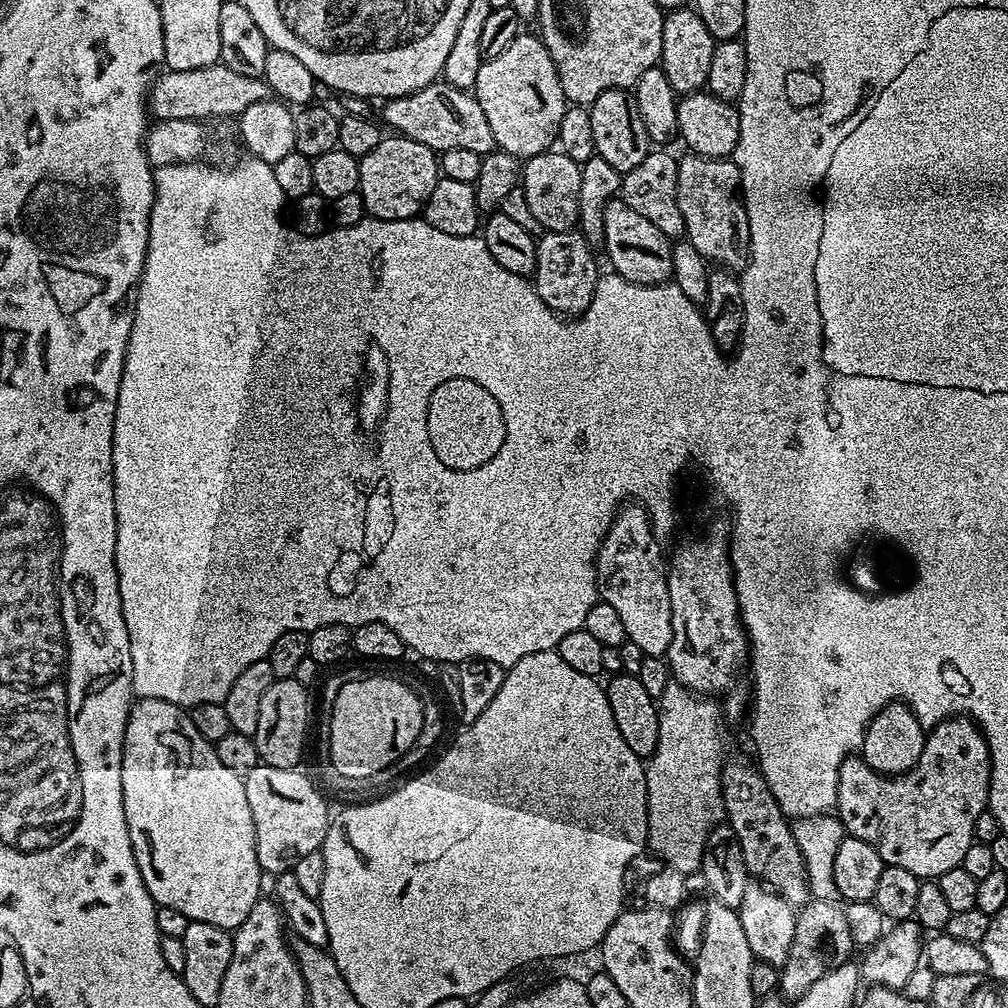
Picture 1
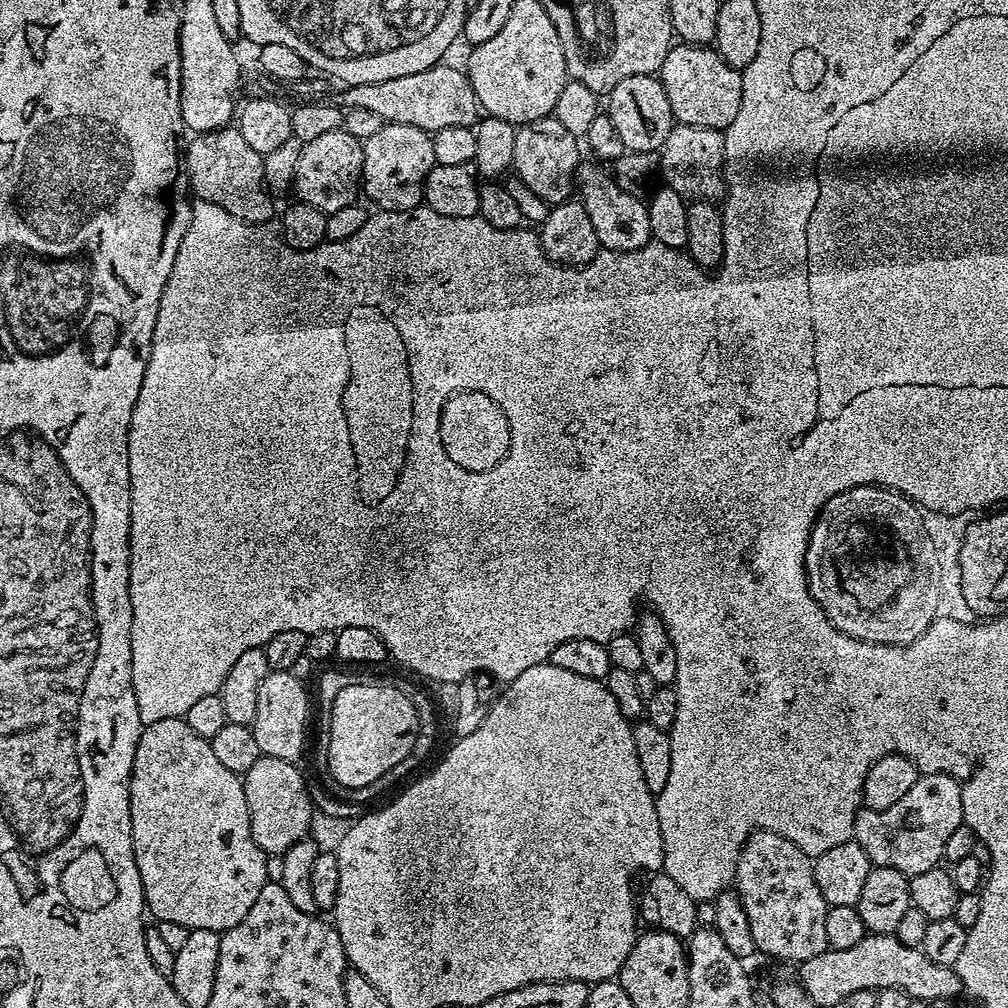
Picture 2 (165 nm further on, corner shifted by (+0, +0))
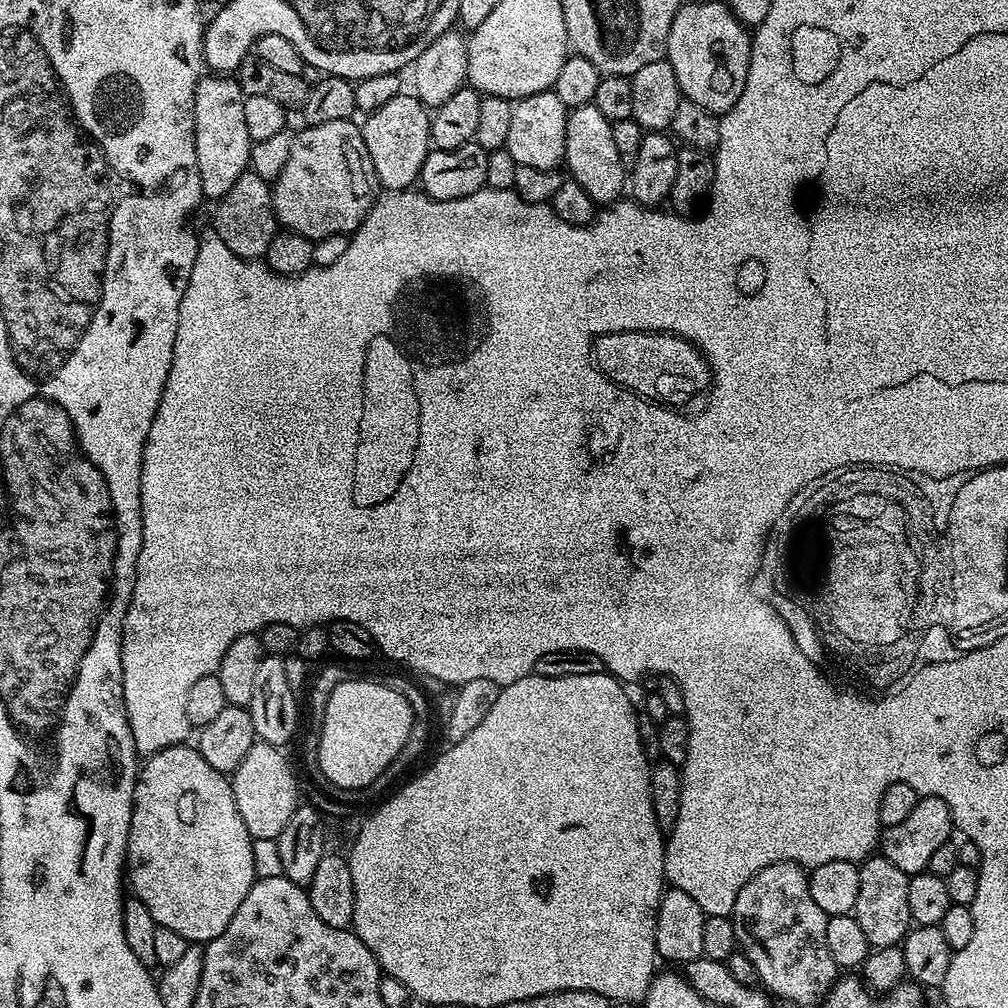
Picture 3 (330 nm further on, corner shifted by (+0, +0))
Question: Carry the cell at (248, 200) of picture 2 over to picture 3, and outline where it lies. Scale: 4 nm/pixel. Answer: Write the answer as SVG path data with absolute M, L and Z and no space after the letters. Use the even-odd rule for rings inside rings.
M251 170L243 172L226 190L226 194L215 201L216 213L212 216L214 234L238 254L243 260L260 260L266 254L270 242L278 231L276 211L272 205L272 189L269 181L258 178Z

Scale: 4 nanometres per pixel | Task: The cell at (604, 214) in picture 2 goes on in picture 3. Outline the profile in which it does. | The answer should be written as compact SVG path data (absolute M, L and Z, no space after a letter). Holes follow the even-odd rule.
M593 103L571 109L566 122L564 164L567 175L578 182L598 206L614 204L626 192L626 166L618 154L618 146L614 146L612 125L613 121L605 118Z

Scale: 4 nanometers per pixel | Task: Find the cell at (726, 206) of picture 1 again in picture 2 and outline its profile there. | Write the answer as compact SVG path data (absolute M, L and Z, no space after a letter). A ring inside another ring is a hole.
M673 123L670 134L666 134L666 142L662 142L659 154L659 175L664 176L663 183L676 190L685 201L715 201L723 197L726 185L724 182L724 134L721 129Z

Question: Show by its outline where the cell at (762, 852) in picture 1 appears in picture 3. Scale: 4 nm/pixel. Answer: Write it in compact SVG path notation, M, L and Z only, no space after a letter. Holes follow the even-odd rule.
M774 862L754 874L742 890L738 890L730 917L737 945L748 955L756 971L757 981L777 1001L812 1004L827 996L838 979L838 969L826 946L826 922L829 916L810 898L808 872L794 862Z

